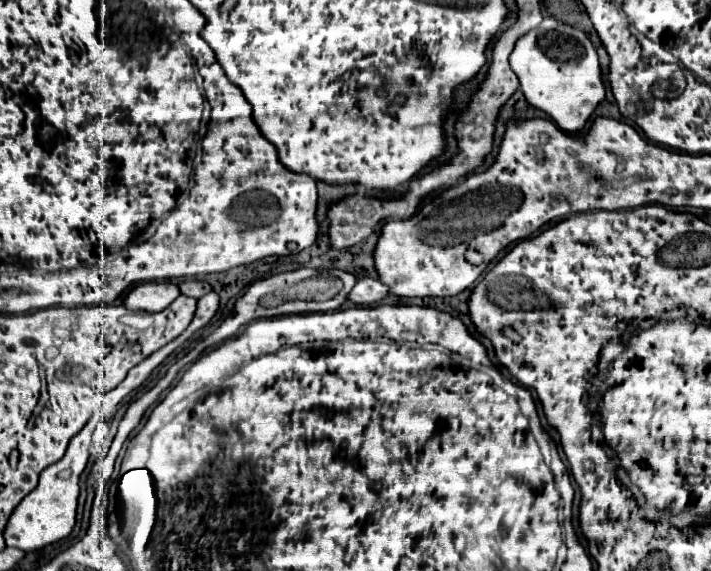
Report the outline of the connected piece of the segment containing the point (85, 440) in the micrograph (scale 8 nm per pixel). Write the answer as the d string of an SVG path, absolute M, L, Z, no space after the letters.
M95 414L87 424L85 428L71 438L69 442L69 448L65 452L65 456L51 464L49 468L45 468L39 476L39 486L21 500L21 504L13 510L7 526L5 526L5 532L3 532L3 538L5 538L5 544L7 546L13 546L13 548L19 548L23 552L29 552L29 550L39 550L43 546L49 546L57 540L63 540L71 534L73 526L75 526L75 510L77 510L77 496L79 496L79 476L81 472L85 470L85 464L87 464L87 458L89 458L89 446L91 446L91 438L93 438L93 432L97 428L97 424L103 422L103 418L99 414Z

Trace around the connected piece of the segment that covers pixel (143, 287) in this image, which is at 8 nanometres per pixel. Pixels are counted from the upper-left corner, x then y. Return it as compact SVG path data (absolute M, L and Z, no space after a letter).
M143 282L133 286L125 298L123 306L137 312L161 312L179 296L179 288L173 282Z

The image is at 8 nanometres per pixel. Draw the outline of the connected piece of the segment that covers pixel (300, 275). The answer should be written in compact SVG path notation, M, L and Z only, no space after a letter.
M301 267L294 271L285 271L268 278L254 281L249 290L235 302L233 314L223 320L223 324L215 330L215 338L211 344L223 342L233 338L243 324L253 318L277 318L277 316L291 316L291 314L313 314L313 312L331 312L345 304L351 286L355 284L355 276L343 270L311 270Z

